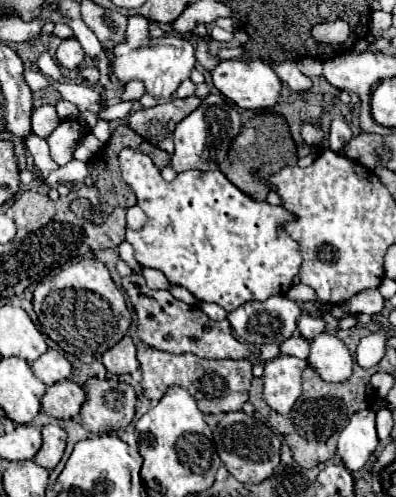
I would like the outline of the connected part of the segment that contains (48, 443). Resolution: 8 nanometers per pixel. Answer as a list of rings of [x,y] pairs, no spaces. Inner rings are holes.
[[[45,425],[41,429],[41,433],[43,433],[43,447],[39,449],[39,453],[35,455],[33,461],[51,471],[63,457],[67,435],[59,425]]]

